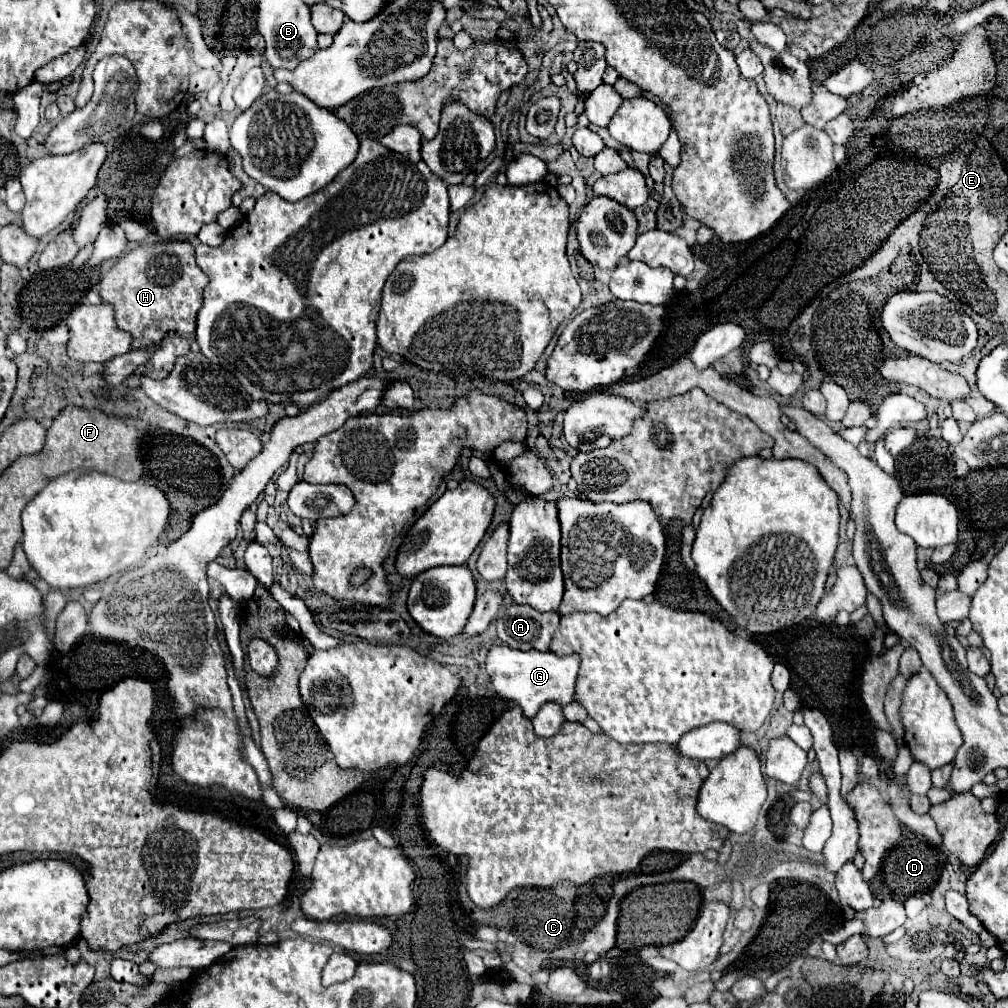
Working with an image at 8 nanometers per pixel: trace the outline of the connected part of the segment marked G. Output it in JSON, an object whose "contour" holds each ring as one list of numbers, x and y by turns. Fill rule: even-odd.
{"contour":[[493,646,487,654,485,666,497,694,505,700,519,704,523,716,533,718,539,706,545,702,555,702,561,706,571,702,571,694,575,692,579,658,575,658,575,654,559,658,557,654,551,652,537,652,537,650,521,652,521,650,511,650,509,646]]}

